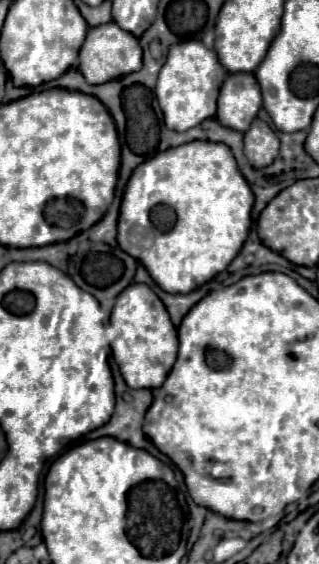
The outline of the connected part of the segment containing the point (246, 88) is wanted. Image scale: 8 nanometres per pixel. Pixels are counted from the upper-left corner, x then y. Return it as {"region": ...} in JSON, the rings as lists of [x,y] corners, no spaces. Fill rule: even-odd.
{"region":[[[229,74],[221,86],[217,100],[217,120],[223,126],[245,132],[261,108],[261,90],[253,74]]]}

